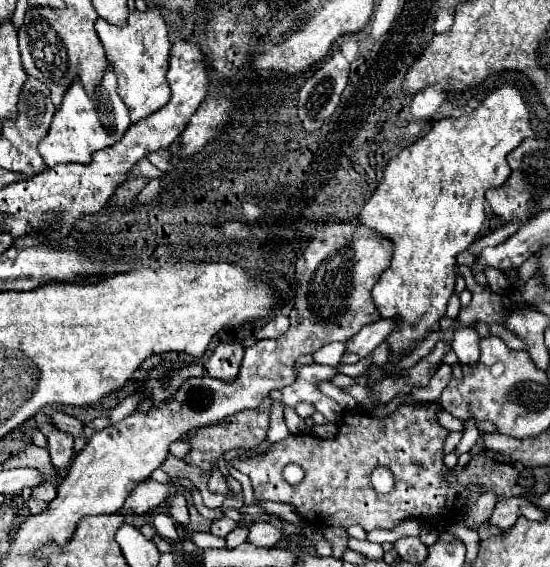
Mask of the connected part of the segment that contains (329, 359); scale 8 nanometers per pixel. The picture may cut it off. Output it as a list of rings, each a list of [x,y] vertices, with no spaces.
[[[348,342],[328,344],[324,350],[320,350],[320,352],[314,356],[314,362],[318,362],[318,364],[332,364],[332,366],[338,366],[336,360],[340,360],[340,356],[344,354],[346,344],[348,344]]]

